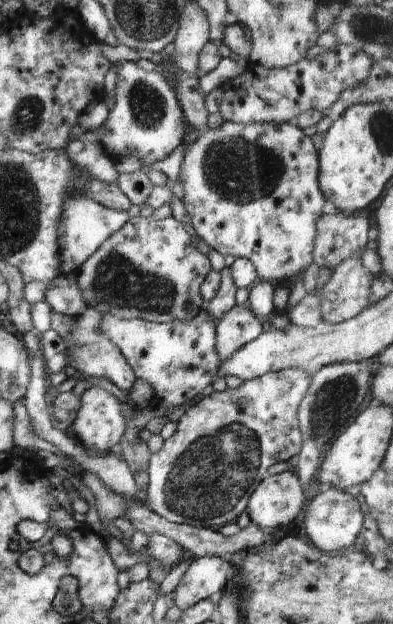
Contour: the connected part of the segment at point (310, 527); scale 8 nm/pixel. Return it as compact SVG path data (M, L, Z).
M332 486L328 487L325 492L320 491L304 509L306 512L304 528L306 528L308 538L312 540L316 548L328 550L328 552L336 552L336 550L352 546L362 530L363 520L367 515L365 506L359 497L354 497Z

